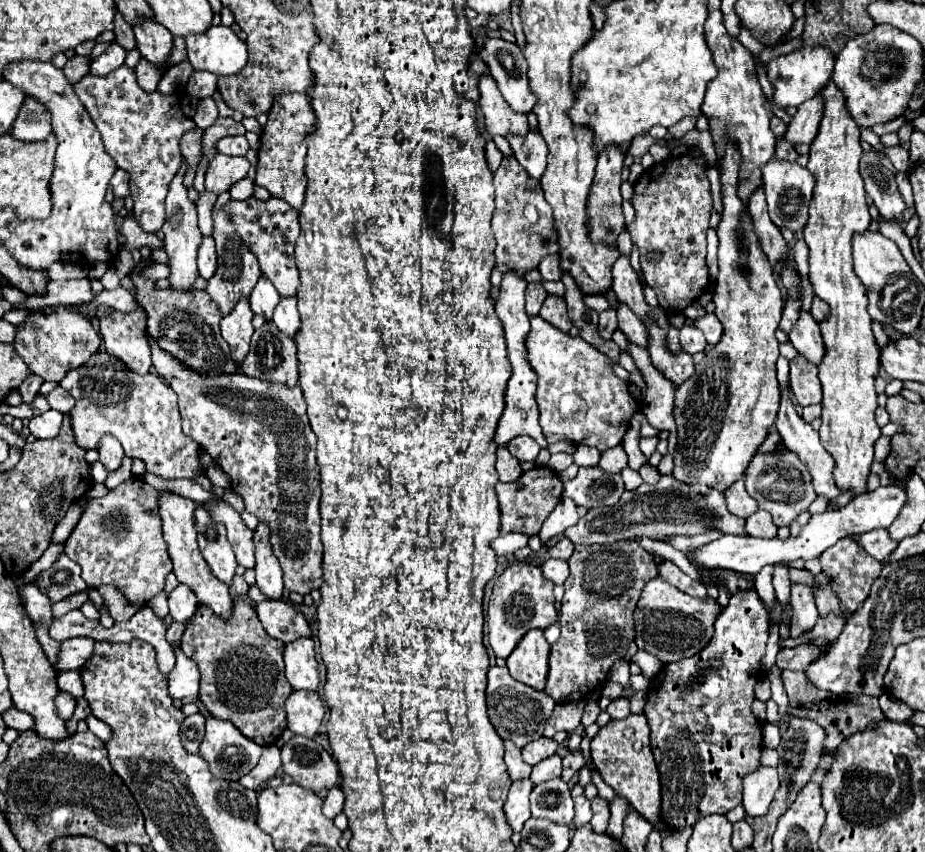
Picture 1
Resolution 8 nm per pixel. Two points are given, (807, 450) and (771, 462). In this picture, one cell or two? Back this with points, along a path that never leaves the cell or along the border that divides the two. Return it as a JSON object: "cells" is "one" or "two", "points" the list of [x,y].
{"cells":"two","points":[[786,448],[788,450],[794,451],[806,463],[806,466],[808,467],[808,470],[810,471],[812,477],[812,486],[816,495]]}

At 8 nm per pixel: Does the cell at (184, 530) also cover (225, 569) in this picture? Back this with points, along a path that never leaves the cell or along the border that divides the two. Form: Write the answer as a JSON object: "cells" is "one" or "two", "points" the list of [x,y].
{"cells":"two","points":[[196,504],[194,510],[195,529],[198,533],[197,543],[201,550],[201,555],[209,564],[213,575],[223,583],[228,584]]}

